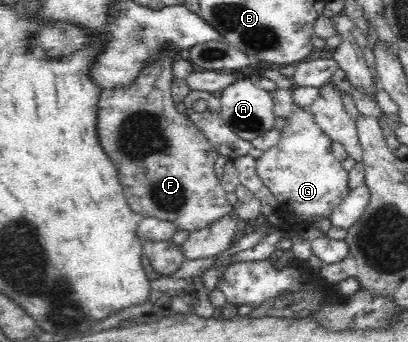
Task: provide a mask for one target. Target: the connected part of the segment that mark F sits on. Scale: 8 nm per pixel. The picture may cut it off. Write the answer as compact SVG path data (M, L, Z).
M167 45L162 52L162 59L144 66L137 75L136 81L129 86L117 86L104 90L99 99L97 110L97 137L99 144L118 170L118 177L124 190L128 205L135 214L147 218L168 220L178 226L178 230L195 232L201 230L229 212L233 212L233 205L227 201L227 191L215 175L215 160L217 151L211 146L199 127L187 117L187 112L178 112L173 103L172 82L173 62L179 60L181 49Z

